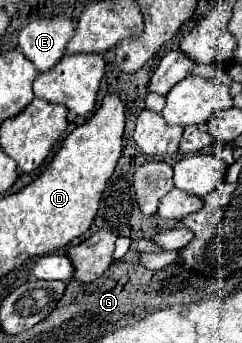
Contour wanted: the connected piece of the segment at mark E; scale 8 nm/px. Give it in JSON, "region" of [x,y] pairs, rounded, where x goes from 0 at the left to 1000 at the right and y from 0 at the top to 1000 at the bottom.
{"region":[[[269,47],[136,58],[79,93],[79,146],[161,210],[202,204],[269,157],[302,87],[302,64]]]}

